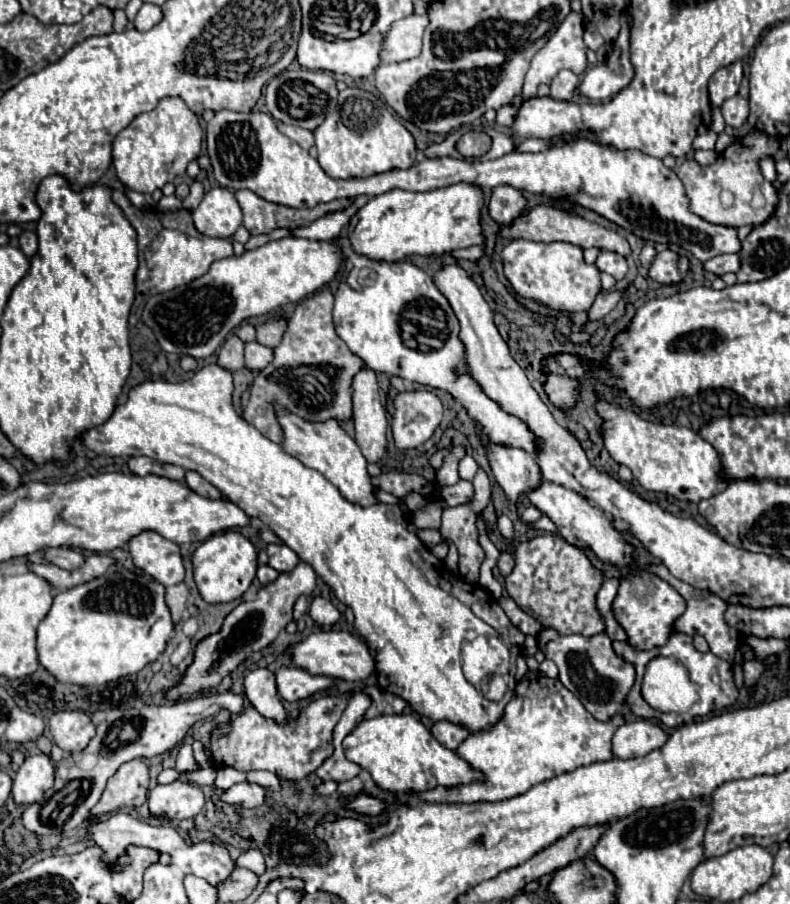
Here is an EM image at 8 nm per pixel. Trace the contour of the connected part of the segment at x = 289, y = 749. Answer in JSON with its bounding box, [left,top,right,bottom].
[209,694,349,780]

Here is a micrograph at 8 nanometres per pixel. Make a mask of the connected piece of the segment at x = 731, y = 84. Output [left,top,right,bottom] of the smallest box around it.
[709,62,743,106]

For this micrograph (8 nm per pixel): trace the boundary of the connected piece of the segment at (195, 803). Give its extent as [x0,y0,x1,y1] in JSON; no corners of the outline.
[147,780,205,820]

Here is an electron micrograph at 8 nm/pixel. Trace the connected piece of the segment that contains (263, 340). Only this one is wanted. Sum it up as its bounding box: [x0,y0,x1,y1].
[257,320,287,348]

